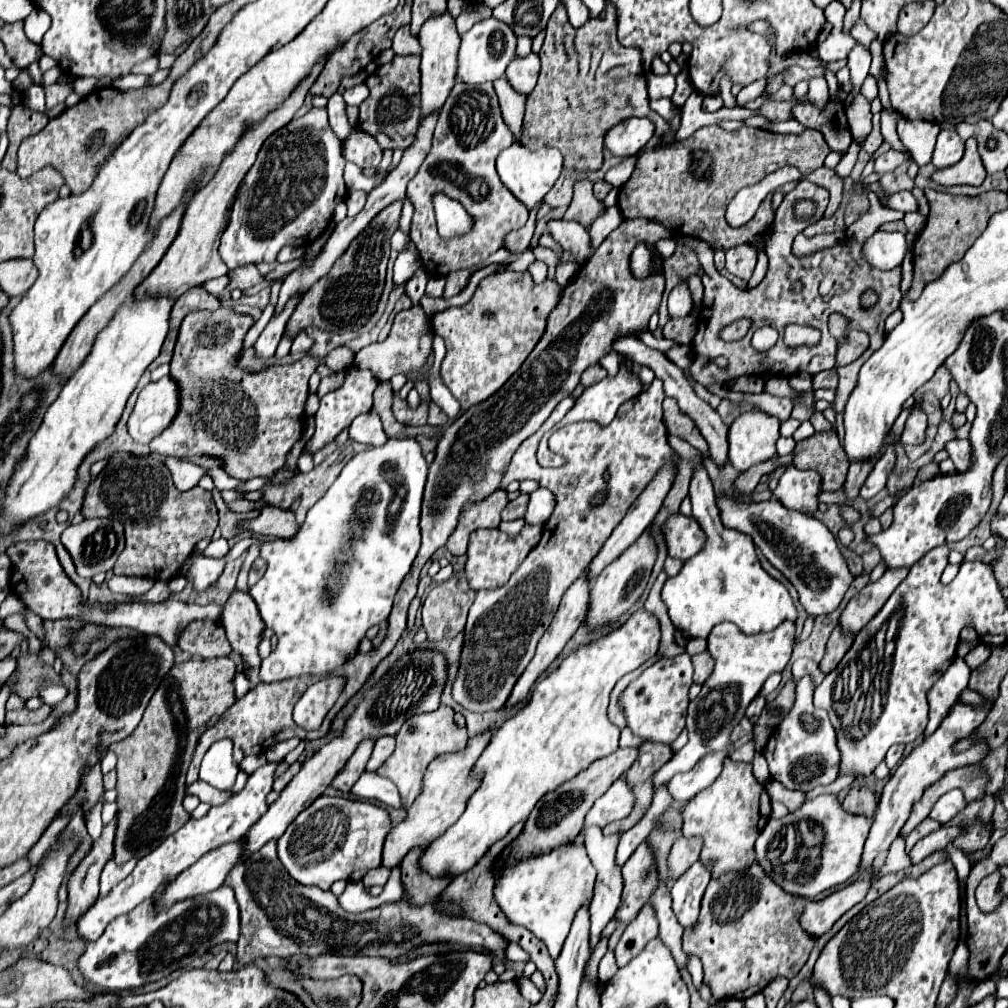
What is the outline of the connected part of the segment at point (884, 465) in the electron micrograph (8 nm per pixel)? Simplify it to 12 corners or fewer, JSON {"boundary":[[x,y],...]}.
{"boundary":[[899,439],[885,447],[860,496],[869,500],[885,489],[893,471]]}

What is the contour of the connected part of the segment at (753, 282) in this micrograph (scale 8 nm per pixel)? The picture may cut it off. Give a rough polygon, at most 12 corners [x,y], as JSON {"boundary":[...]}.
{"boundary":[[765,251],[758,253],[757,264],[747,288],[756,287],[765,277],[768,258]]}

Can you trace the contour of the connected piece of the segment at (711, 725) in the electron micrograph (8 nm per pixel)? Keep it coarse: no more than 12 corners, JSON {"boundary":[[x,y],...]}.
{"boundary":[[719,623],[715,667],[689,703],[689,743],[655,773],[653,789],[731,731],[767,677],[783,671],[795,623],[743,635]]}

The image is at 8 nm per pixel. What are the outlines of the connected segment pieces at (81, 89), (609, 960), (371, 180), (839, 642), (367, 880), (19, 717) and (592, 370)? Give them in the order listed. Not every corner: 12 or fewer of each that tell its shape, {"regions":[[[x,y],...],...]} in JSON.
{"regions":[[[79,77],[73,90],[85,97],[94,90],[95,77]],[[613,951],[598,966],[598,979],[607,983],[619,970]],[[345,165],[349,191],[371,191],[387,173],[365,177],[357,165]],[[833,629],[825,657],[819,663],[825,675],[839,665],[849,651],[853,637]],[[391,867],[371,869],[363,877],[363,885],[385,885]],[[43,705],[35,711],[23,707],[7,711],[5,725],[41,723],[53,707]],[[593,365],[583,373],[581,385],[591,387],[607,377],[607,371]]]}

